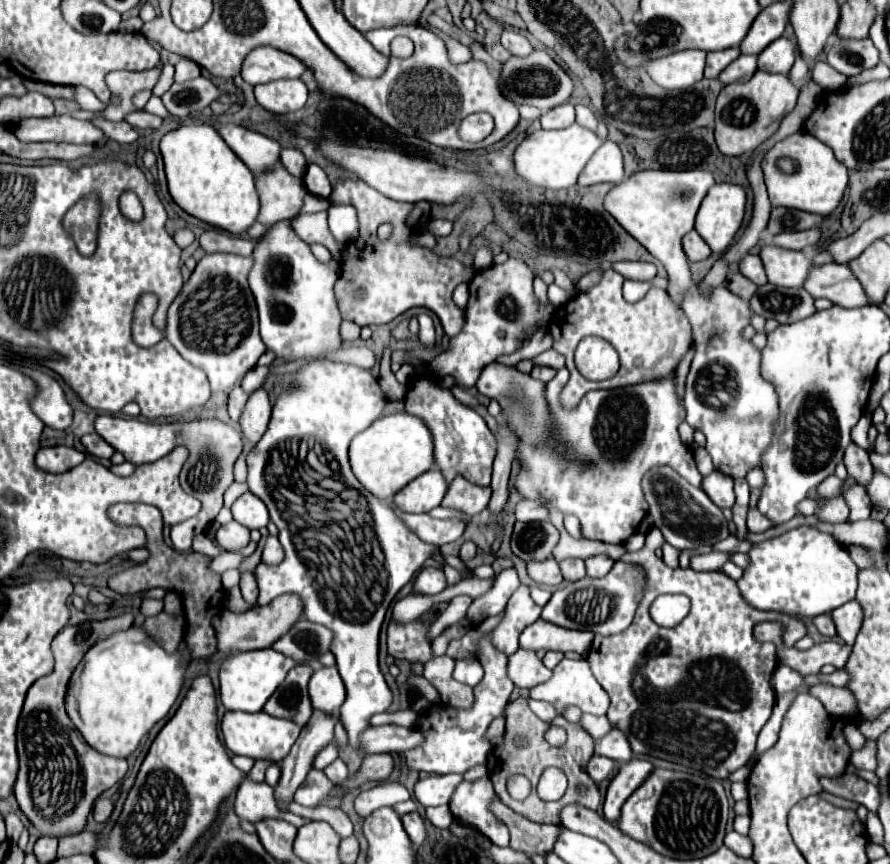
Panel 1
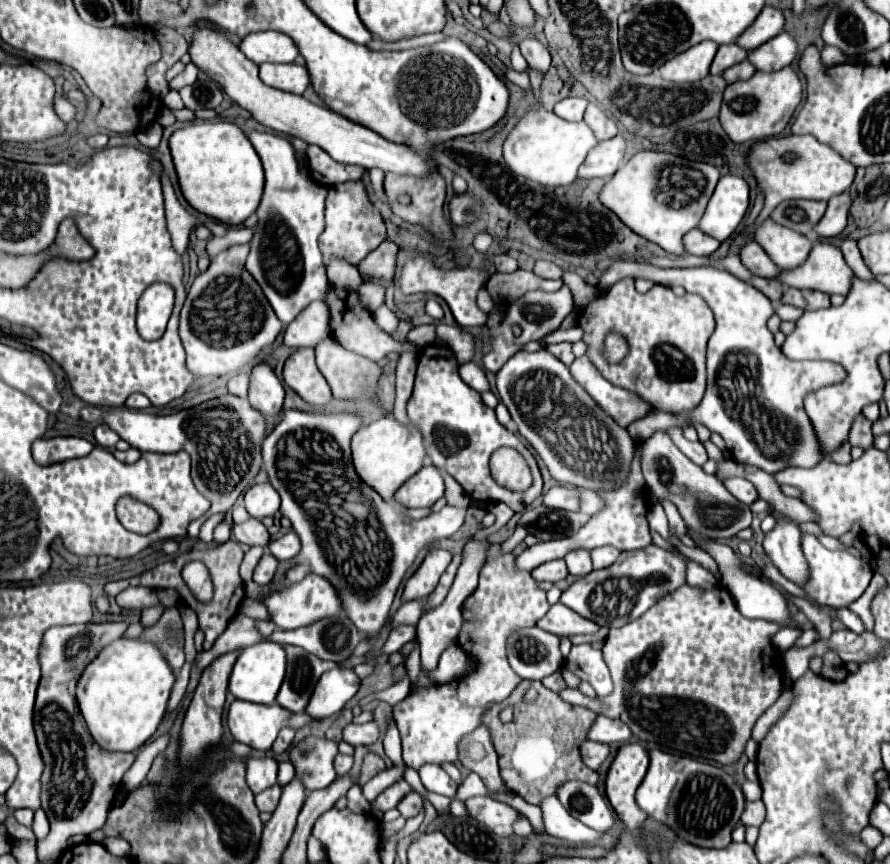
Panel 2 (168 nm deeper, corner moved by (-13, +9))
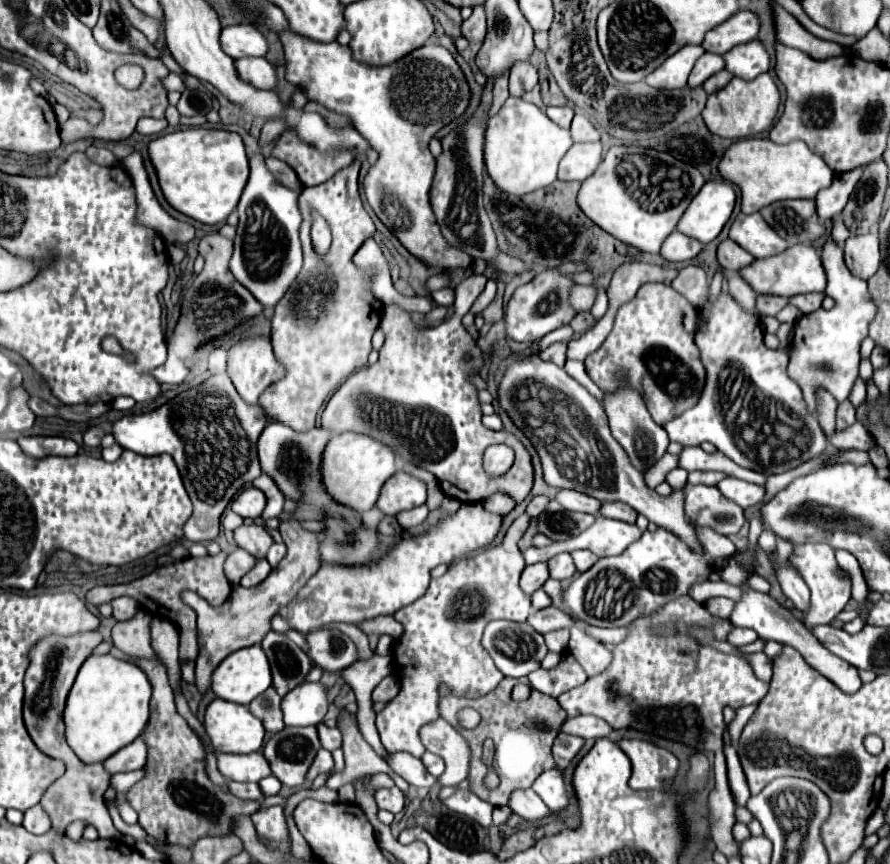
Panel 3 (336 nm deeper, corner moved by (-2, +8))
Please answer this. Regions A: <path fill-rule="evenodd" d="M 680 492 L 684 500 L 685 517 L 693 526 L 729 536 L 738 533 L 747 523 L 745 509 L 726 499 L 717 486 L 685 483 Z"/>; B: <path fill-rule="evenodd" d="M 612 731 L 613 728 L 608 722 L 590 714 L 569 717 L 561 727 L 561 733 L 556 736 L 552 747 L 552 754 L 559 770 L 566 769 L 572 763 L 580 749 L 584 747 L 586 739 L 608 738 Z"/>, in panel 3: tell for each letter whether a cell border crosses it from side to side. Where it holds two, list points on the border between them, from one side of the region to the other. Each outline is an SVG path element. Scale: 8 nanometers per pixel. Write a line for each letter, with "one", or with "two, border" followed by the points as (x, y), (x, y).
A: one
B: two, border (561, 732), (568, 732), (585, 739)

